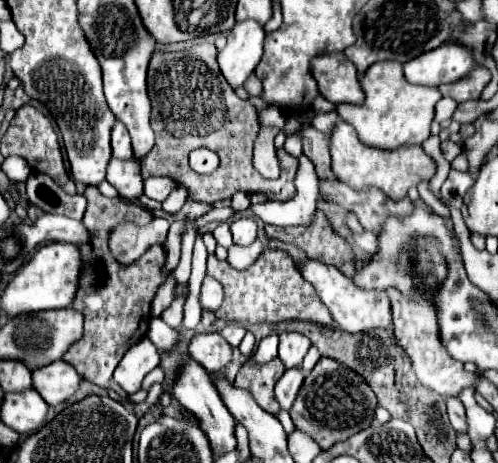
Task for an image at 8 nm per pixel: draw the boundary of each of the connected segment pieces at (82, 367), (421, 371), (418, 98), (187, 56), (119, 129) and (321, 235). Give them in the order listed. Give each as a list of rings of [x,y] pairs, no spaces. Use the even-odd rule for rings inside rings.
[[[87,187],[83,195],[89,201],[83,223],[87,225],[89,235],[91,235],[91,257],[85,259],[85,263],[83,263],[81,281],[79,281],[79,289],[77,289],[73,307],[77,311],[81,311],[85,317],[85,333],[83,333],[81,341],[71,345],[71,349],[65,353],[63,359],[67,363],[71,363],[87,381],[91,381],[103,389],[113,389],[119,395],[127,397],[127,393],[120,386],[116,386],[113,373],[117,363],[123,359],[125,351],[129,349],[129,345],[135,345],[137,341],[141,341],[147,335],[151,301],[155,297],[157,287],[163,285],[167,279],[167,275],[163,273],[163,267],[167,261],[167,251],[163,245],[151,245],[139,261],[131,263],[129,267],[119,265],[107,249],[107,237],[115,225],[125,221],[125,199],[119,199],[119,197],[109,199],[109,197],[101,195],[97,191],[97,187]],[[109,317],[133,319],[133,321],[127,321],[127,323],[133,323],[127,327],[131,335],[127,335],[127,337],[121,335],[125,331],[123,321],[119,321],[117,329],[111,329],[109,325],[105,325]]]
[[[387,289],[387,293],[391,299],[391,309],[393,309],[395,343],[411,359],[411,365],[413,365],[413,371],[415,371],[419,383],[443,397],[459,397],[459,393],[463,389],[467,389],[467,387],[475,389],[477,373],[467,373],[463,369],[463,363],[451,359],[447,349],[441,345],[441,341],[437,337],[437,319],[435,319],[433,305],[429,303],[429,297],[419,297],[417,301],[409,301],[397,289]]]
[[[381,61],[371,65],[359,81],[365,91],[365,101],[361,105],[337,105],[337,113],[343,121],[357,129],[363,143],[381,149],[397,149],[403,143],[423,143],[429,139],[433,109],[441,99],[441,91],[437,87],[419,87],[409,83],[403,77],[403,65],[397,65],[397,61]]]
[[[213,43],[193,45],[181,51],[157,51],[151,57],[147,73],[147,91],[151,99],[151,129],[155,131],[153,149],[141,157],[143,179],[171,177],[189,189],[189,197],[201,203],[217,203],[231,199],[233,193],[265,193],[271,201],[289,201],[295,197],[293,179],[299,161],[289,155],[289,167],[283,167],[277,181],[269,181],[253,169],[253,135],[257,131],[255,107],[243,101],[223,79],[217,67]],[[199,147],[209,147],[221,159],[210,175],[200,175],[189,167],[189,153]]]
[[[117,121],[111,131],[111,147],[113,147],[113,157],[119,157],[119,159],[133,157],[131,137],[129,137],[125,125],[121,125],[121,121]]]
[[[317,211],[311,227],[293,227],[293,229],[265,227],[265,233],[269,239],[279,239],[301,247],[309,259],[317,259],[321,263],[333,265],[345,277],[353,277],[355,273],[353,253],[349,243],[337,233],[333,233],[329,221],[321,211]]]

